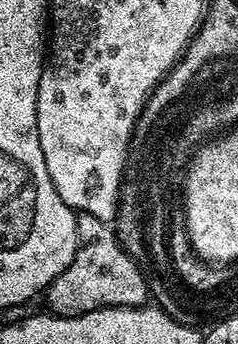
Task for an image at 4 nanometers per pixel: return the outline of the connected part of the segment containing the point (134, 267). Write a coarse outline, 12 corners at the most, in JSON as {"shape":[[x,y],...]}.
{"shape":[[76,217],[78,247],[47,311],[142,308],[145,269],[113,225]]}

